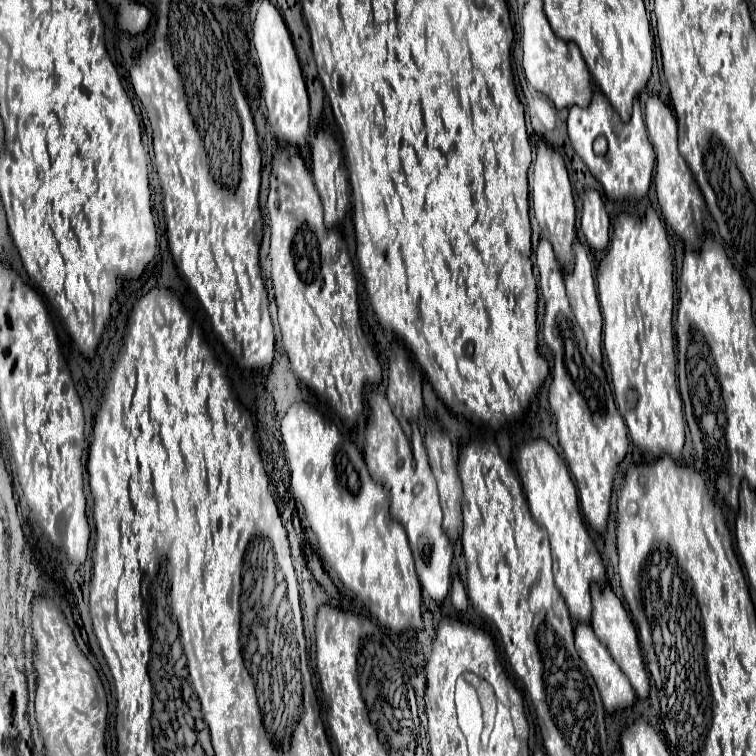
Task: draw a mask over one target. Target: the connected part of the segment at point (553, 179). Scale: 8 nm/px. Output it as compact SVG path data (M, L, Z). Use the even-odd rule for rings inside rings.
M537 141L537 161L533 171L533 211L541 227L541 235L553 245L553 251L565 271L573 265L573 241L575 241L575 201L569 181L569 173L563 157L553 151L545 141Z

